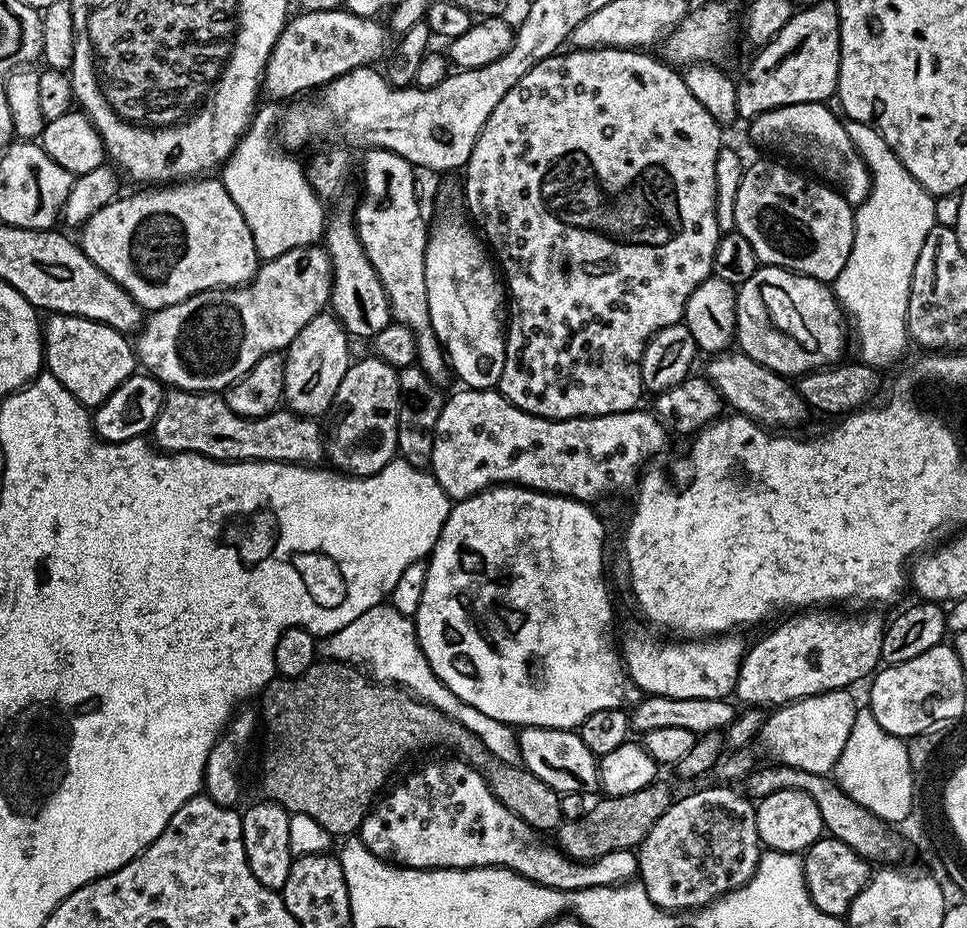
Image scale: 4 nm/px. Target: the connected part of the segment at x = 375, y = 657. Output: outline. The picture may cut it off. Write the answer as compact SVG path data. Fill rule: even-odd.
M391 603L374 606L366 610L366 614L354 618L354 622L342 626L342 630L323 637L319 641L318 652L321 657L329 660L341 660L343 664L363 666L377 681L387 682L411 692L423 704L434 706L434 710L466 726L490 750L492 756L507 764L520 764L515 729L511 725L487 717L480 710L475 710L445 686L438 674L430 670L426 654L422 654L413 617L403 616L401 612L392 608Z

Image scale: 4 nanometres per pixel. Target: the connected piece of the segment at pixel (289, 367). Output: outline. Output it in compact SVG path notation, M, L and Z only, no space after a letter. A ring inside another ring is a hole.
M328 310L321 312L319 316L306 322L302 330L298 330L298 338L294 338L294 342L290 342L283 353L286 370L283 403L287 411L297 412L300 416L320 418L323 412L325 415L331 409L334 394L338 394L338 386L342 378L346 378L350 363L348 343L348 331Z

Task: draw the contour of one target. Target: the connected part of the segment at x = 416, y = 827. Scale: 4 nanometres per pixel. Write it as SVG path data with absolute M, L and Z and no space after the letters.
M459 758L448 759L452 760L432 760L422 765L417 772L410 773L401 784L393 783L368 809L358 835L374 855L405 868L508 868L523 880L534 882L541 888L563 892L576 892L579 888L611 888L631 881L637 875L638 856L629 849L603 854L592 863L572 860L555 843L547 844L544 841L547 839L542 838L535 828L522 822L518 814L506 810L506 806L502 806L502 802L498 802L493 794L487 778L473 764L467 764Z

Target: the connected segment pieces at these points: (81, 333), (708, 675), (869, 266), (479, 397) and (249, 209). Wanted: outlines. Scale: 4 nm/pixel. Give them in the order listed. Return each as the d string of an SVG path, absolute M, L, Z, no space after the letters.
M52 314L43 325L42 335L47 375L58 378L58 382L89 410L106 402L106 398L137 371L138 357L133 341L108 324L81 316Z
M647 627L632 632L624 640L622 663L637 688L650 696L666 698L718 698L731 697L736 690L740 662L744 658L746 643L740 634L721 634L707 638L676 638L673 644L660 644Z
M844 116L843 122L844 135L850 138L853 149L859 152L861 160L868 165L870 187L867 200L859 201L855 209L854 246L850 250L850 258L846 258L846 266L842 266L842 274L838 274L838 278L834 281L834 291L836 301L850 321L851 331L852 328L856 331L859 359L871 368L884 370L891 360L901 359L900 352L910 348L908 335L910 282L914 274L914 262L918 262L918 254L922 254L922 242L926 242L926 234L930 234L930 230L938 223L937 201L912 177L910 170L902 166L894 150L886 146L886 138L882 138L882 134L878 134L876 128L849 116Z
M464 388L447 397L444 401L444 409L436 423L436 433L434 434L434 450L432 451L432 463L430 471L442 486L449 501L455 502L465 500L474 495L475 492L483 492L485 488L493 487L497 484L519 484L521 488L530 488L534 492L549 492L552 496L569 496L571 500L582 500L585 502L596 502L599 496L612 496L616 488L624 492L627 488L635 489L638 484L638 477L642 469L653 458L659 457L665 451L664 443L668 436L665 425L656 419L651 411L640 412L633 410L630 412L611 412L605 416L579 416L573 420L547 420L541 416L532 416L529 412L523 412L518 406L514 406L499 390L485 390L482 388Z
M263 101L253 112L247 131L220 170L221 184L241 210L254 238L256 253L262 258L309 247L323 237L326 227L323 199L314 191L305 167L290 158L291 155L279 144L276 129L281 118L282 108L277 101Z

